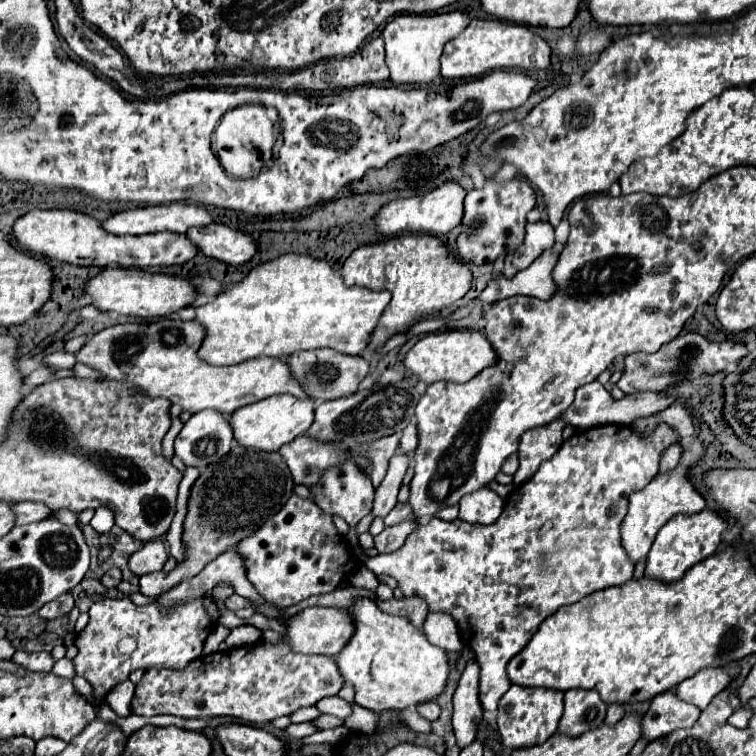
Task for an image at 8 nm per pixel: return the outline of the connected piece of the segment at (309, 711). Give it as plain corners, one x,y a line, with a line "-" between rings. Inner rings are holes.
311,706
311,708
301,708
301,710
297,710
297,714
291,716
291,722
313,722
313,720
319,718
319,716
321,716
321,712
319,712
315,706

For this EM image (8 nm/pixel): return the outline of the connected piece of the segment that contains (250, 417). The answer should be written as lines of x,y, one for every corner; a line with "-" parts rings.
279,394
273,398
259,400
257,404
243,406
231,414
231,428
235,434
235,440
243,446
255,448
255,450
265,450
265,452
275,452
283,444
289,444
297,436
303,436
305,430
313,424
313,412
315,412
315,400
311,398
297,398
289,394

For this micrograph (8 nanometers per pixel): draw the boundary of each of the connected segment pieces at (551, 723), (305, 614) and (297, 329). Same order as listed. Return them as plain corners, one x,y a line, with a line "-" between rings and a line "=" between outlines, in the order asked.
513,684
511,690
499,700
497,712
497,730
507,750
535,746
555,734
557,722
563,714
563,692
551,688
523,688
=
327,606
305,608
303,612
287,620
287,636
295,652
335,656
341,652
341,646
345,646
345,642
349,642
349,638
353,636
353,614
345,608
327,608
=
285,254
277,260
255,266
239,284
229,286
211,304
197,308
197,322
205,328
205,340
199,348
199,358
213,366
231,366
259,356
287,358
299,350
331,348
341,354
359,356
369,346
371,334
387,308
391,294
373,292
363,286
345,286
343,278
325,262
301,254

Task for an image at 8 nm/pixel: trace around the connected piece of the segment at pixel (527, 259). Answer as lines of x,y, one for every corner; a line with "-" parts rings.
533,222
525,224
525,238
517,252
507,254
505,258
505,270
503,274
507,278
515,276
519,270
527,268
535,258
541,256
543,250
551,248
555,244
553,238
553,226
549,222

